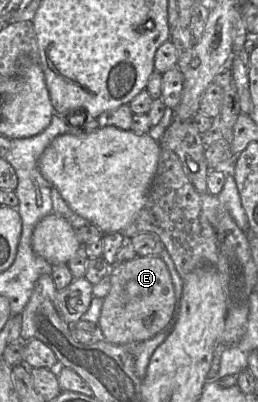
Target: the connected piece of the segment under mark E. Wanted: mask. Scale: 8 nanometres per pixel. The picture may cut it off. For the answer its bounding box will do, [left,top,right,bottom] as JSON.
[98,256,175,345]

